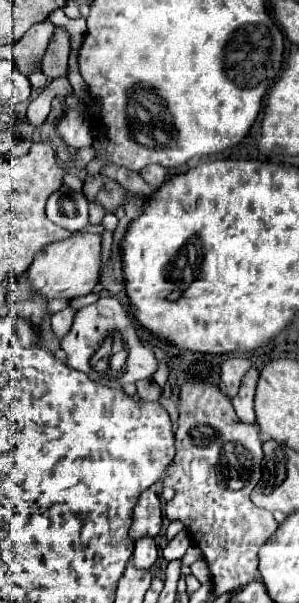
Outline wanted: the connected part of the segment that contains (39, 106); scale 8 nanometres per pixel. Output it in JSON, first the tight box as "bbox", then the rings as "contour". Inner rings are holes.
{"bbox":[26,85,54,125],"contour":[[[48,85],[48,87],[30,103],[26,117],[28,117],[28,121],[30,121],[32,125],[44,123],[44,119],[46,119],[48,113],[50,113],[50,99],[54,99],[54,93],[52,93],[52,89],[50,89],[50,85]]]}

